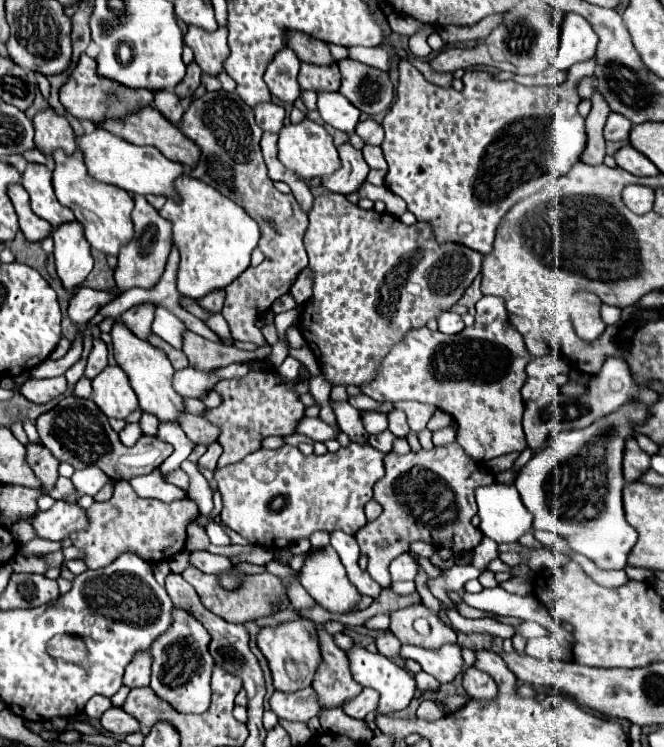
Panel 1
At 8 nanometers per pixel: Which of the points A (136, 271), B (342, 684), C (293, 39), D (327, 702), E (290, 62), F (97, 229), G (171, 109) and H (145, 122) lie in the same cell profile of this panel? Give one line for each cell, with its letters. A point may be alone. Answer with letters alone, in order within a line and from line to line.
A
B D
C
E
F
G
H

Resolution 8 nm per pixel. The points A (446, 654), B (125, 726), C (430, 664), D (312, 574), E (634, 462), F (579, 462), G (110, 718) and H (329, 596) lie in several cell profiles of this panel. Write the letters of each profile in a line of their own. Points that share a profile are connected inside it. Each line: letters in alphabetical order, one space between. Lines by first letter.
A C
B G
D H
E
F

